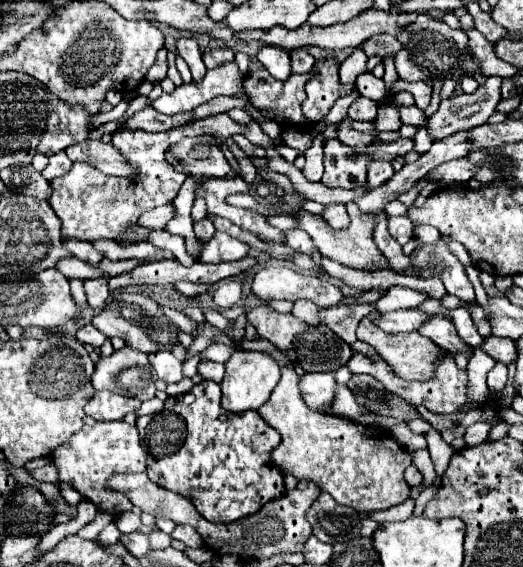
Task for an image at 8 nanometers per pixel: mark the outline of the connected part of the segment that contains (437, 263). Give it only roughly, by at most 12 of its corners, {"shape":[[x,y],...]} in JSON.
{"shape":[[444,240],[410,254],[422,280],[438,274],[448,294],[476,300],[464,264]]}

